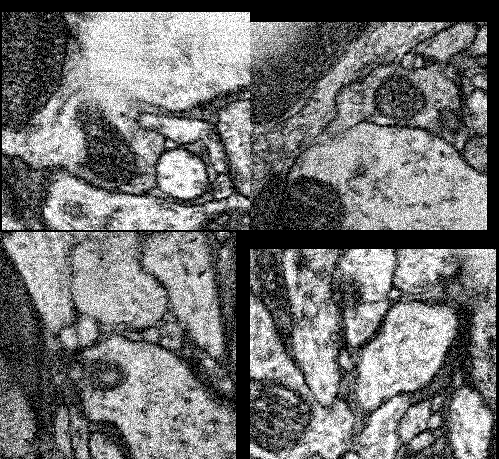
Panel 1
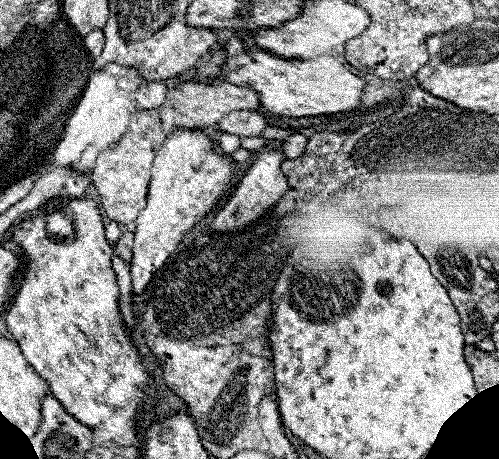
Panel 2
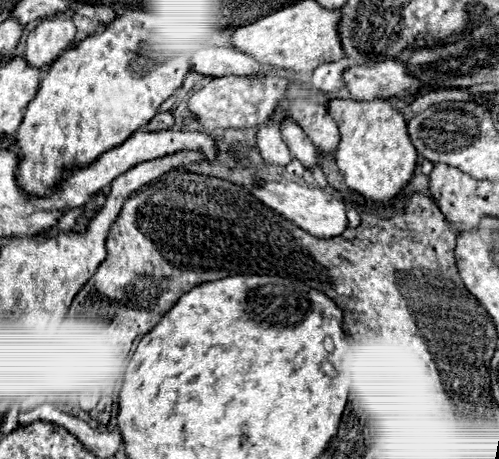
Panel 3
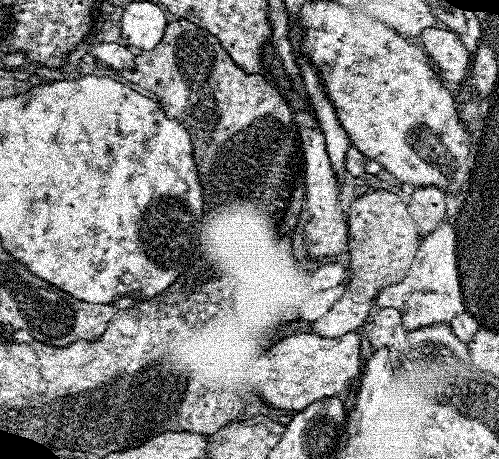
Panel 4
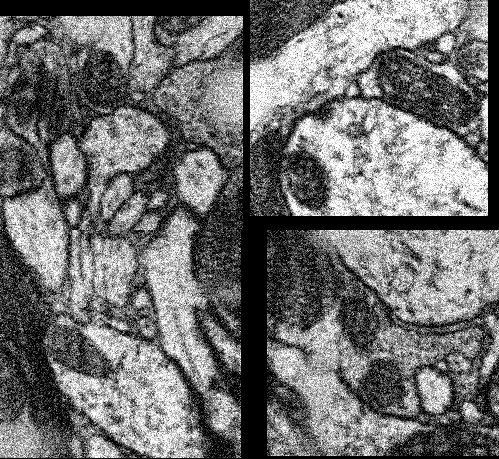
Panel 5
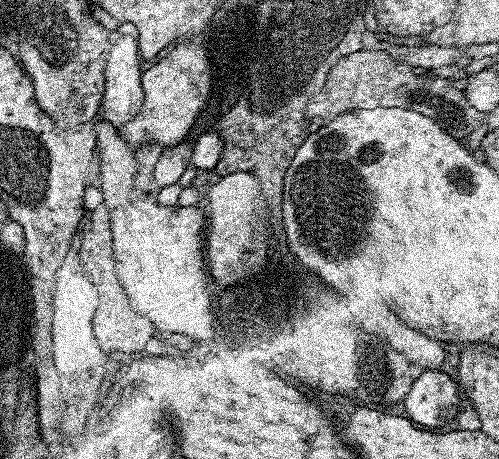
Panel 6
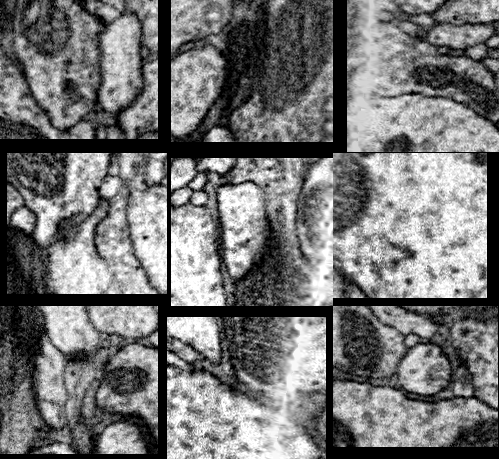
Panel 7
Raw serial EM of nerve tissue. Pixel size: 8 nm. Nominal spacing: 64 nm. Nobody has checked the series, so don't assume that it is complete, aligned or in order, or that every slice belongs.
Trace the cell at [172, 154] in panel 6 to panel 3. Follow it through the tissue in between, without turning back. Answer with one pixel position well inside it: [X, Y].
[297, 143]

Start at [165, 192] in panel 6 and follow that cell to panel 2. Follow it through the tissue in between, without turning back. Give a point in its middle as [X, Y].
[228, 145]

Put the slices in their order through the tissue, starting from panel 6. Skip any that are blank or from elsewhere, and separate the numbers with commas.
6, 7, 2, 1, 4, 3, 5

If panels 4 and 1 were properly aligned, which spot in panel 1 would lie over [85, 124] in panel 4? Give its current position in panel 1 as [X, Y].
[176, 50]

